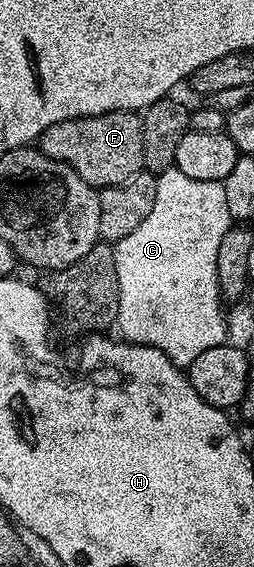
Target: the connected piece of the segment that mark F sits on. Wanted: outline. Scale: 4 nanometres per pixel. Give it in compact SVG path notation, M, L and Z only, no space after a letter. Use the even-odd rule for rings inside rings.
M115 110L89 118L71 118L56 122L38 139L38 148L46 156L72 166L86 184L97 188L117 186L144 169L144 145L141 115L127 110Z

